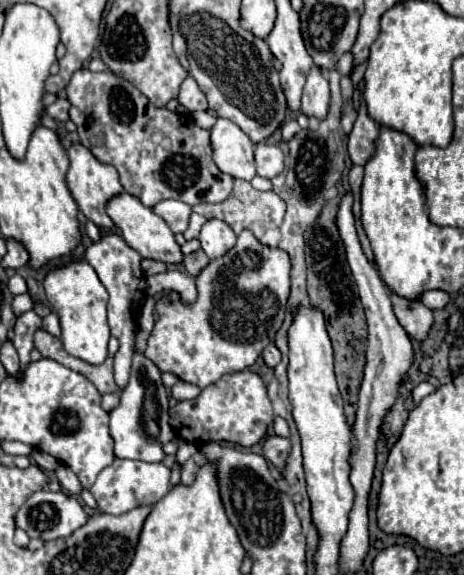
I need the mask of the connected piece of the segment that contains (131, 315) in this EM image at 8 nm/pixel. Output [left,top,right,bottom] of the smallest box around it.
[85,232,145,390]

